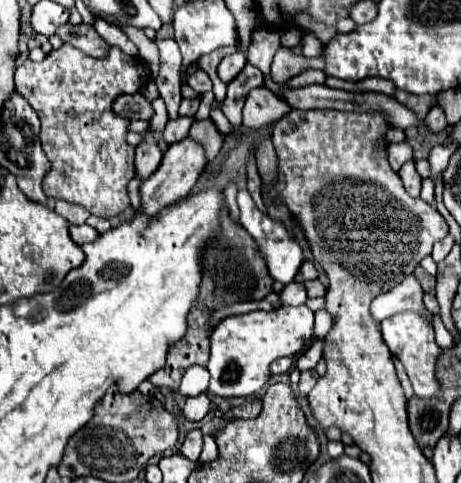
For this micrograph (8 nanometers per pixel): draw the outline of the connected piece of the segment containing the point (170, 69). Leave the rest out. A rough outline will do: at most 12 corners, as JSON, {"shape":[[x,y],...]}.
{"shape":[[173,38],[155,40],[160,74],[153,81],[177,118],[181,52]]}

